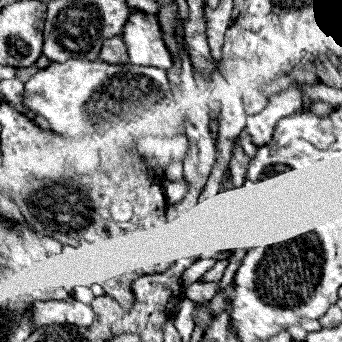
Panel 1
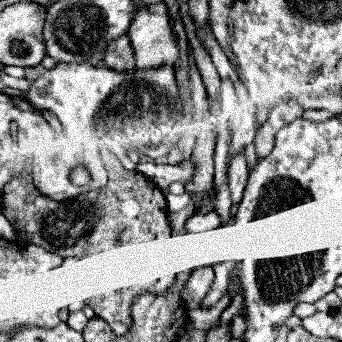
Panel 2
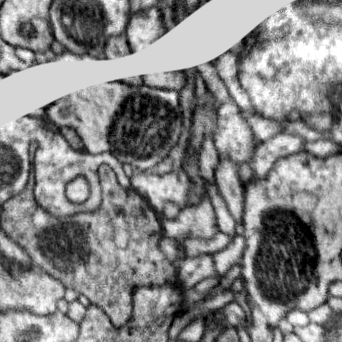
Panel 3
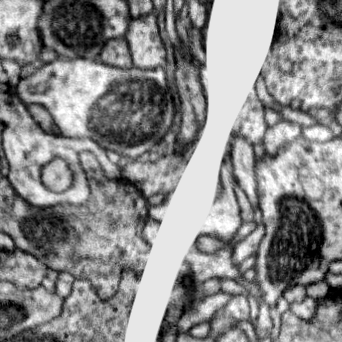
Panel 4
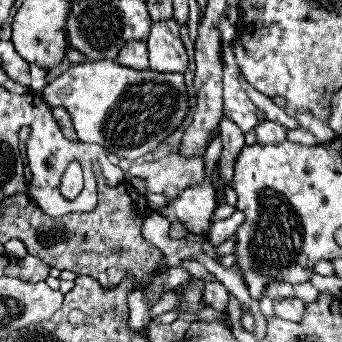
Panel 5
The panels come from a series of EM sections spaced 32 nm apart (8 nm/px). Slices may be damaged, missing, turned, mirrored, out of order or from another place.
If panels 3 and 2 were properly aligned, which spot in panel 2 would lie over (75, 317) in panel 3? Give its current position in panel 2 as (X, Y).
(78, 326)

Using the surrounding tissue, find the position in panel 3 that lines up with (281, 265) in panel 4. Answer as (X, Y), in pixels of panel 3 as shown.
(274, 278)

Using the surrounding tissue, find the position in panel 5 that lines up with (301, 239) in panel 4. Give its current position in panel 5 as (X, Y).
(283, 235)

